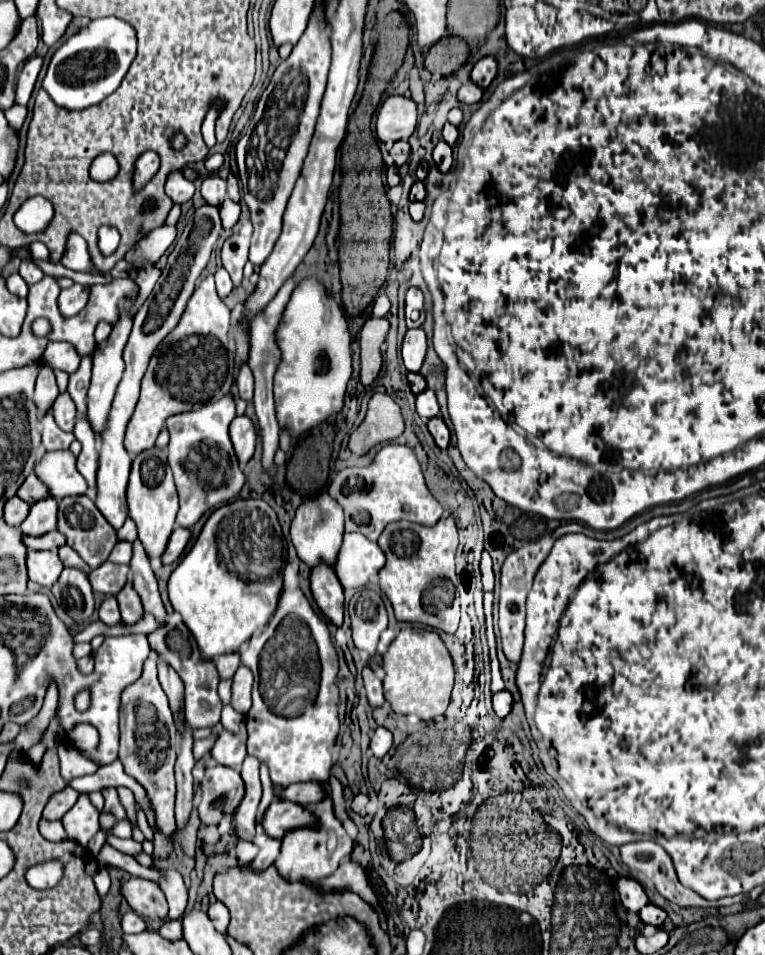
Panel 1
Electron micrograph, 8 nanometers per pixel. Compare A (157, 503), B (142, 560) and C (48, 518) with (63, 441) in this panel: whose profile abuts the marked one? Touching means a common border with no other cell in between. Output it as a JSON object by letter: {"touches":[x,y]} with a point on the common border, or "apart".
{"A":"apart","B":"apart","C":"apart"}

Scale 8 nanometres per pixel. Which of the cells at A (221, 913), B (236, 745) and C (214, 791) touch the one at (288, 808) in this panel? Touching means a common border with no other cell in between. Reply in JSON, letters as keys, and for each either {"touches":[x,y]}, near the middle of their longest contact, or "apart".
{"A":"apart","B":"apart","C":"apart"}

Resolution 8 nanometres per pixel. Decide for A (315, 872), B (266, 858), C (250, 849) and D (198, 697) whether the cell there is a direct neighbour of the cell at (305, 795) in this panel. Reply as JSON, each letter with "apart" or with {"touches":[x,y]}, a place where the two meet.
{"A":{"touches":[317,801]},"B":"apart","C":"apart","D":"apart"}

